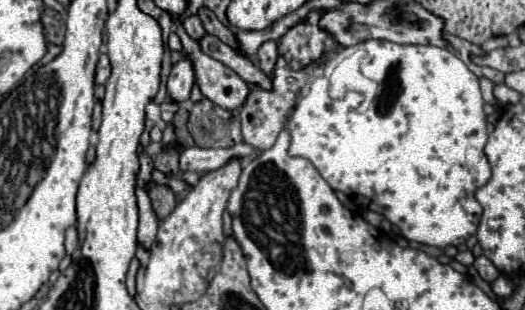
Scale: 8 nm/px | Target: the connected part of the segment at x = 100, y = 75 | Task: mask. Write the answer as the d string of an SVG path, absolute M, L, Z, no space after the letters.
M103 53L99 57L99 63L97 63L97 73L95 73L95 81L97 83L105 83L111 75L111 65L109 65L109 57Z

